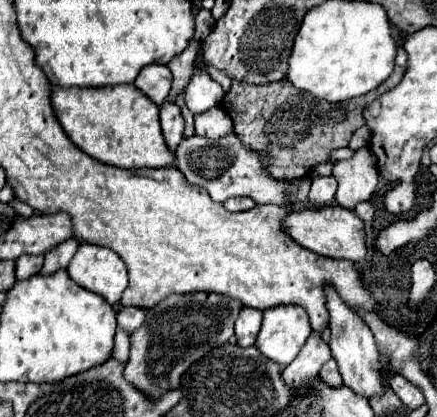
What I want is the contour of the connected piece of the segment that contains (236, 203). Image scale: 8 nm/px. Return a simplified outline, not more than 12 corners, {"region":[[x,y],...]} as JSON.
{"region":[[232,197],[224,201],[228,211],[254,209],[250,197]]}

